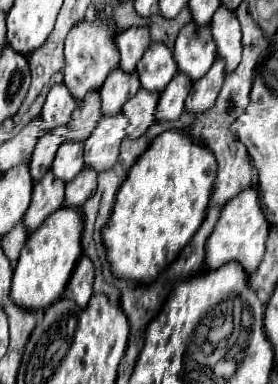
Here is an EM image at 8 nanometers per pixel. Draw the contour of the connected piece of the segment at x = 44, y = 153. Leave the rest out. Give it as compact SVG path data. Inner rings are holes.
M56 127L56 129L44 133L44 135L38 139L36 149L34 149L34 153L32 153L32 159L30 159L30 171L32 171L32 179L34 179L34 181L40 181L42 175L50 169L58 147L66 141L66 139L64 139L66 133L68 133L68 127Z

